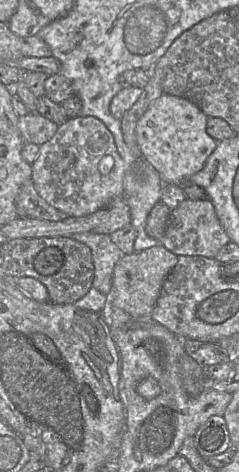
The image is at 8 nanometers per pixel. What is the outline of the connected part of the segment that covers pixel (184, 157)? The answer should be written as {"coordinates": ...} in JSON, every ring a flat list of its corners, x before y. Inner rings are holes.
{"coordinates":[[165,93,156,99,138,120,136,137,142,157,151,163,166,183,184,185,192,175,203,168,209,156,214,152,218,142,208,135,207,120,208,116,193,102]]}

